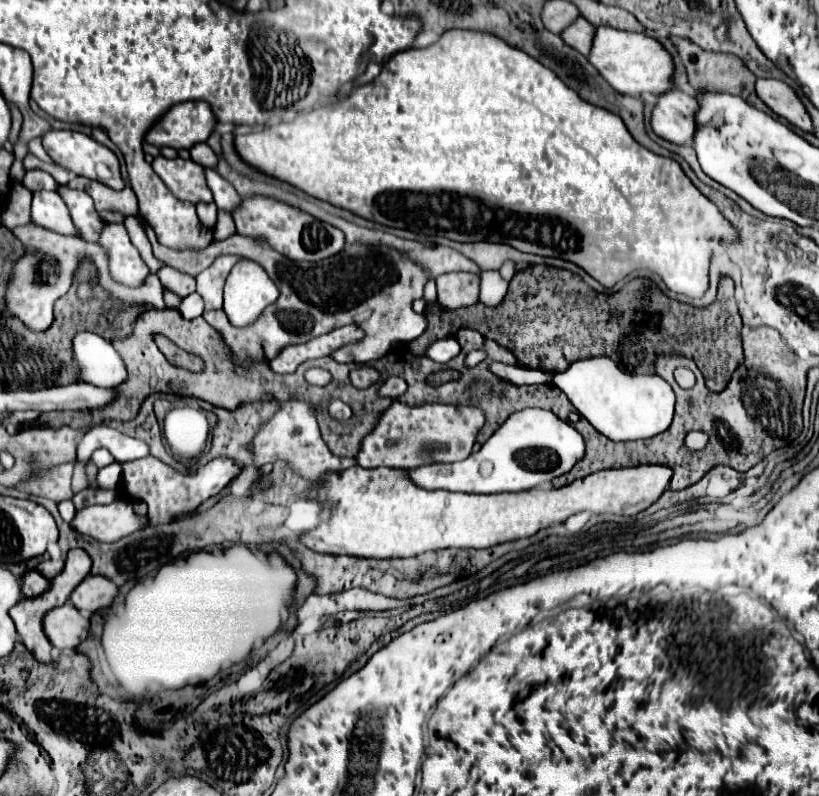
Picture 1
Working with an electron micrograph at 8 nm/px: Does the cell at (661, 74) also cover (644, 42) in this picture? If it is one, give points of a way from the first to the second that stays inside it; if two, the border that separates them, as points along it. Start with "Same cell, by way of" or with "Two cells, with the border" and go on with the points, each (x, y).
Same cell, by way of (644, 59)

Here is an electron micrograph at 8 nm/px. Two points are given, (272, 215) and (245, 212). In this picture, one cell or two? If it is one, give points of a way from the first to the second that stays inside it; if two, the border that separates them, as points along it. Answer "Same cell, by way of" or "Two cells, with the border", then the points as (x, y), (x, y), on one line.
Same cell, by way of (259, 208)

